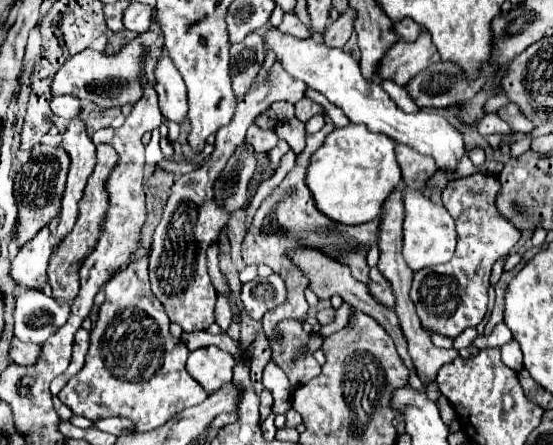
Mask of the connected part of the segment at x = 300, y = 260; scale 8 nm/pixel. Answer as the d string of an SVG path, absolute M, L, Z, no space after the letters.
M296 247L296 249L290 249L288 255L290 255L290 261L292 261L294 265L298 265L298 269L300 269L300 271L304 273L304 277L308 279L308 283L310 283L308 287L310 287L320 299L330 299L334 293L338 293L338 295L342 295L344 301L352 303L354 309L358 309L358 311L362 311L362 313L374 317L374 319L386 329L386 333L394 339L396 351L398 351L398 355L402 357L404 365L412 367L412 359L410 359L410 355L408 355L408 351L406 351L406 339L404 339L404 335L402 335L402 331L400 331L400 323L398 323L396 313L394 313L392 309L386 309L384 305L380 305L380 303L368 293L368 285L352 277L348 265L342 265L342 263L338 263L336 259L330 259L324 251L320 251L320 249L316 249L316 247Z

